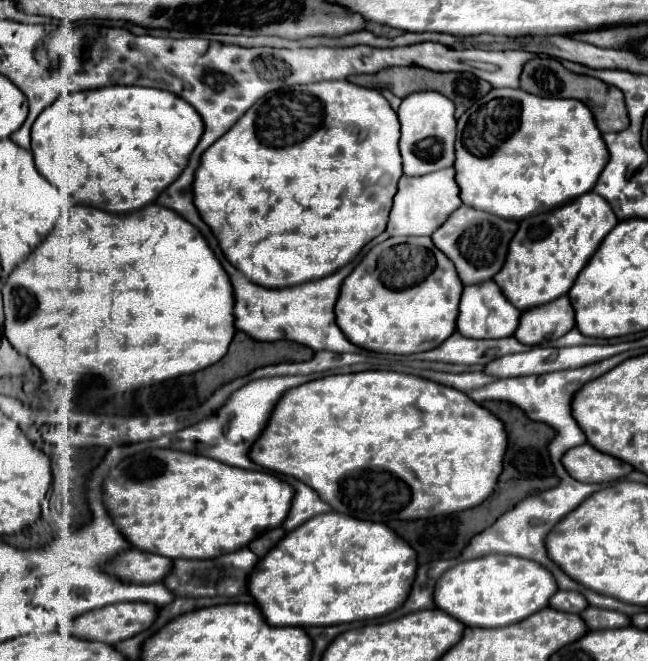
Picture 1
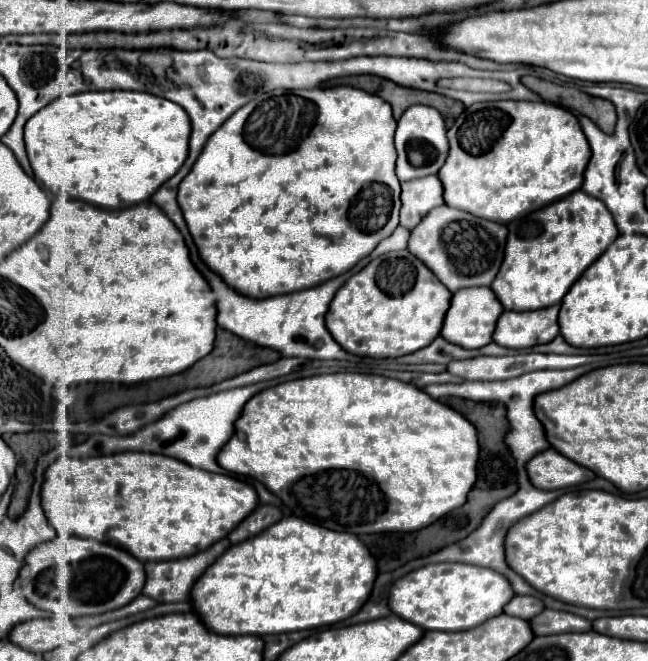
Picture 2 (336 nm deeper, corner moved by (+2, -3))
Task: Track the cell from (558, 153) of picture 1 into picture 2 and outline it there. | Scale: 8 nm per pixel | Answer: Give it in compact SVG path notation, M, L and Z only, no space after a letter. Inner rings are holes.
M547 102L473 104L463 110L447 136L451 150L439 172L441 182L445 182L445 204L503 224L579 190L591 158L591 146L577 116Z

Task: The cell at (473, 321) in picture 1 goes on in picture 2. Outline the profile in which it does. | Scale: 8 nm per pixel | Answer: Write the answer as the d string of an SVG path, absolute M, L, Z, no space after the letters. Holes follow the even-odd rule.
M461 288L461 292L453 294L451 308L447 310L441 336L453 344L457 342L471 342L471 344L489 344L493 342L493 332L497 326L499 316L503 314L503 304L497 300L491 288Z

